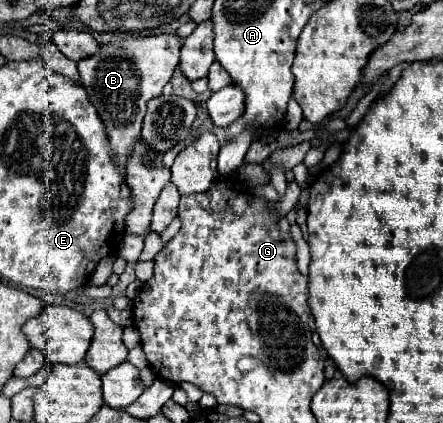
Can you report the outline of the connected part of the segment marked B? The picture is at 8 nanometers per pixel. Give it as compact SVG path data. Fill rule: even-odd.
M176 32L114 38L108 44L102 44L96 54L78 62L82 86L88 90L90 102L108 128L114 158L120 168L124 168L128 154L132 152L132 144L140 134L148 100L162 94L162 88L168 84L178 66L182 44L184 42Z

